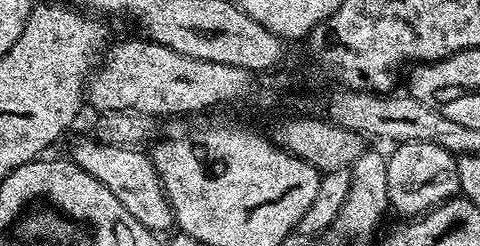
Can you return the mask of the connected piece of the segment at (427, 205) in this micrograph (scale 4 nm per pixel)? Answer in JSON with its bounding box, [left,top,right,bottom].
[387,141,461,219]

